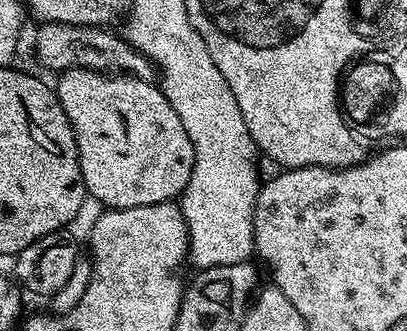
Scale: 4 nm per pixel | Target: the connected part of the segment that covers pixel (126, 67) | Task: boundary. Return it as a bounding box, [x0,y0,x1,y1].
[37,22,155,79]

